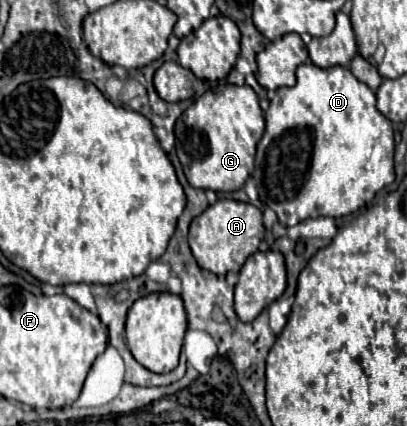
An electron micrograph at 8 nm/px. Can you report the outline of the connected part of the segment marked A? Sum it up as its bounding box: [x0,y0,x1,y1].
[189,200,265,278]

